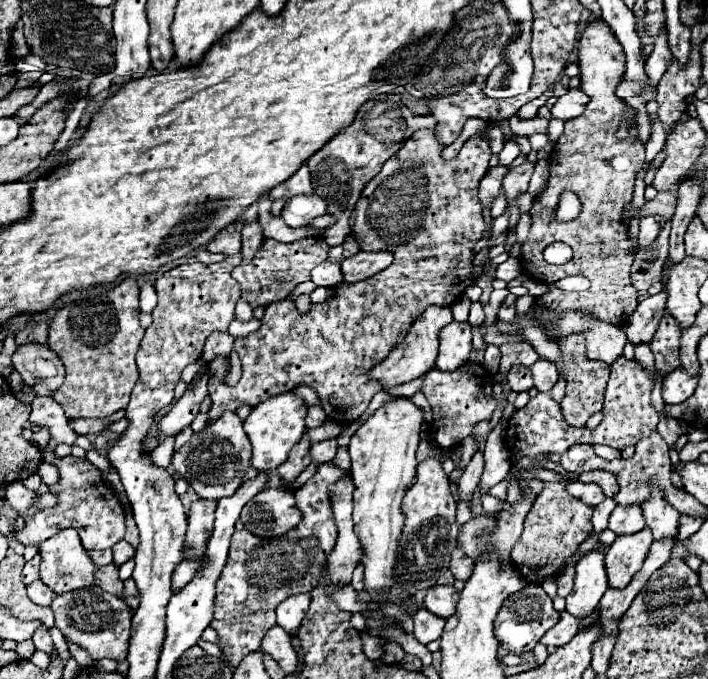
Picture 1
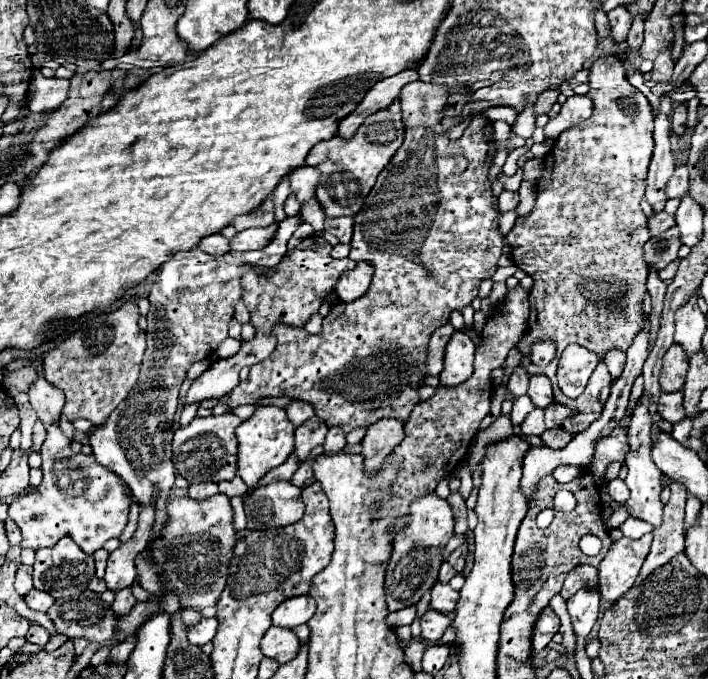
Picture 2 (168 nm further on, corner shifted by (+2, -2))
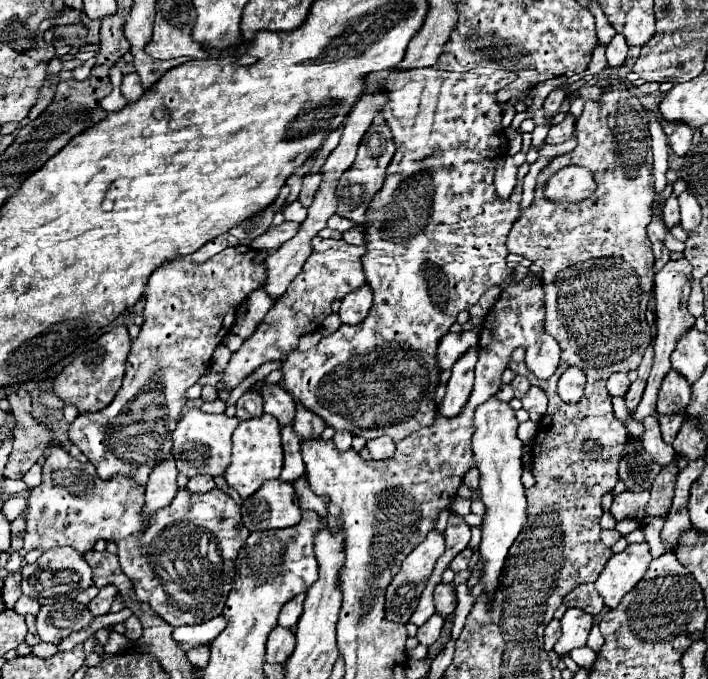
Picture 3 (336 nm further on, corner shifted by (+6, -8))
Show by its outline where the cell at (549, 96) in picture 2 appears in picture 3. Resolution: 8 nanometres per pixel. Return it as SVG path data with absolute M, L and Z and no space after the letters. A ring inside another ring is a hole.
M556 89L556 91L552 91L552 93L546 97L542 109L544 109L544 111L556 111L556 109L562 105L564 97L566 97L566 91L564 91L564 89Z

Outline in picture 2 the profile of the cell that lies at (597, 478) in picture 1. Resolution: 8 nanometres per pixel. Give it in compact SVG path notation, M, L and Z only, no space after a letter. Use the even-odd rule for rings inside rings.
M620 477L612 479L612 481L606 485L606 489L608 489L608 495L610 495L616 503L626 503L626 499L628 499L628 495L630 495L626 483L624 483Z

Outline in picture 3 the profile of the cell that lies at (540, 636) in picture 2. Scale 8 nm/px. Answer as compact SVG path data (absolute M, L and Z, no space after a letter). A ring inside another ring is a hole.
M552 619L544 631L544 649L552 651L552 647L556 645L556 641L560 639L560 621Z

